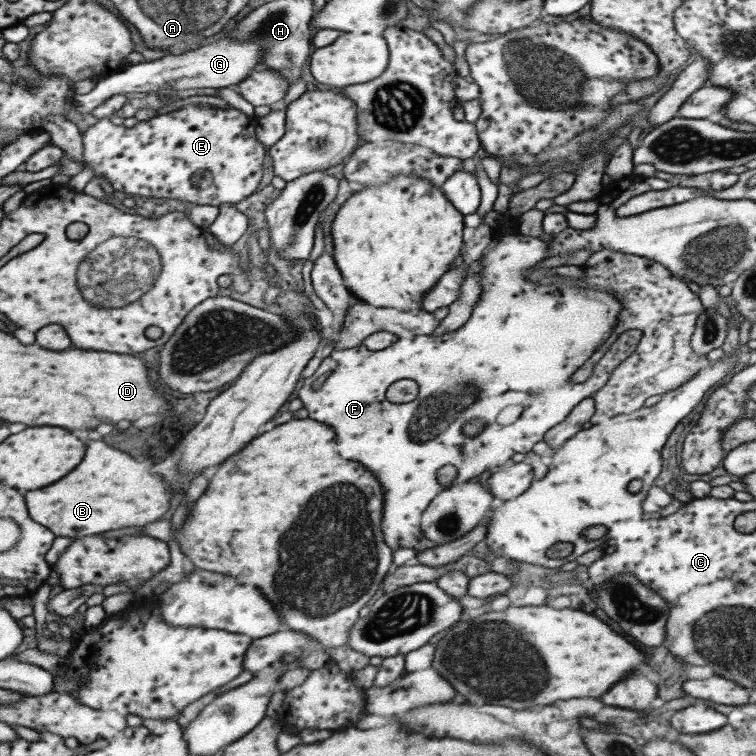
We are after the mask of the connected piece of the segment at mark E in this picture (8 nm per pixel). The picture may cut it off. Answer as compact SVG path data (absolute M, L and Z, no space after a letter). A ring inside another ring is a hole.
M201 106L200 110L181 108L155 115L149 120L137 122L131 128L113 125L108 119L98 119L81 134L82 164L85 168L91 168L93 178L102 176L115 191L129 194L129 197L164 198L218 208L223 204L234 205L253 194L259 186L265 150L256 139L257 120L254 116L247 116L233 107Z

